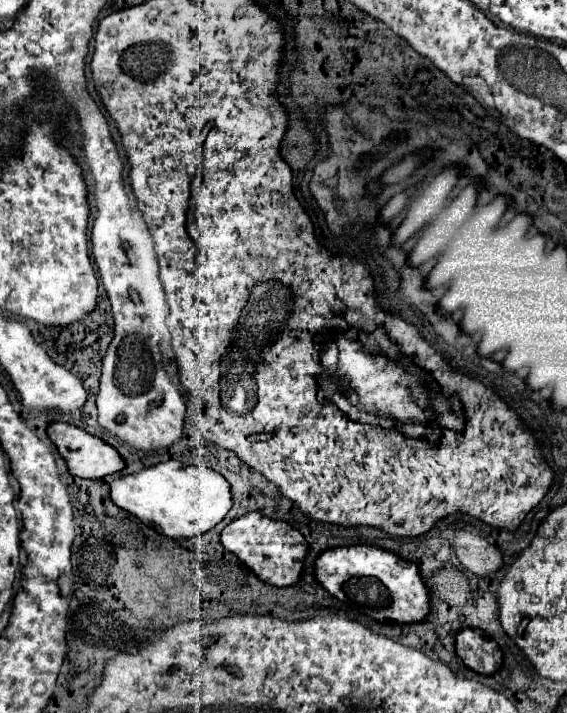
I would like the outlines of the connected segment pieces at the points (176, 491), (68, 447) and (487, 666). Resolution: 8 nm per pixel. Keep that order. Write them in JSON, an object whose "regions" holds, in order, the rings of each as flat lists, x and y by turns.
{"regions":[[[178,460,160,462,140,472,116,478,110,482,110,498,118,508,134,514,146,526,168,538,200,536,214,528,232,506,230,484,222,474,206,464,182,466]],[[52,422,48,426,48,436,50,432,54,434,50,440,56,444,74,476,96,480,124,468,124,460,110,444,78,426]],[[464,628,458,632,456,654,468,668,480,674,494,674,502,664,502,652,498,644,476,628]]]}

